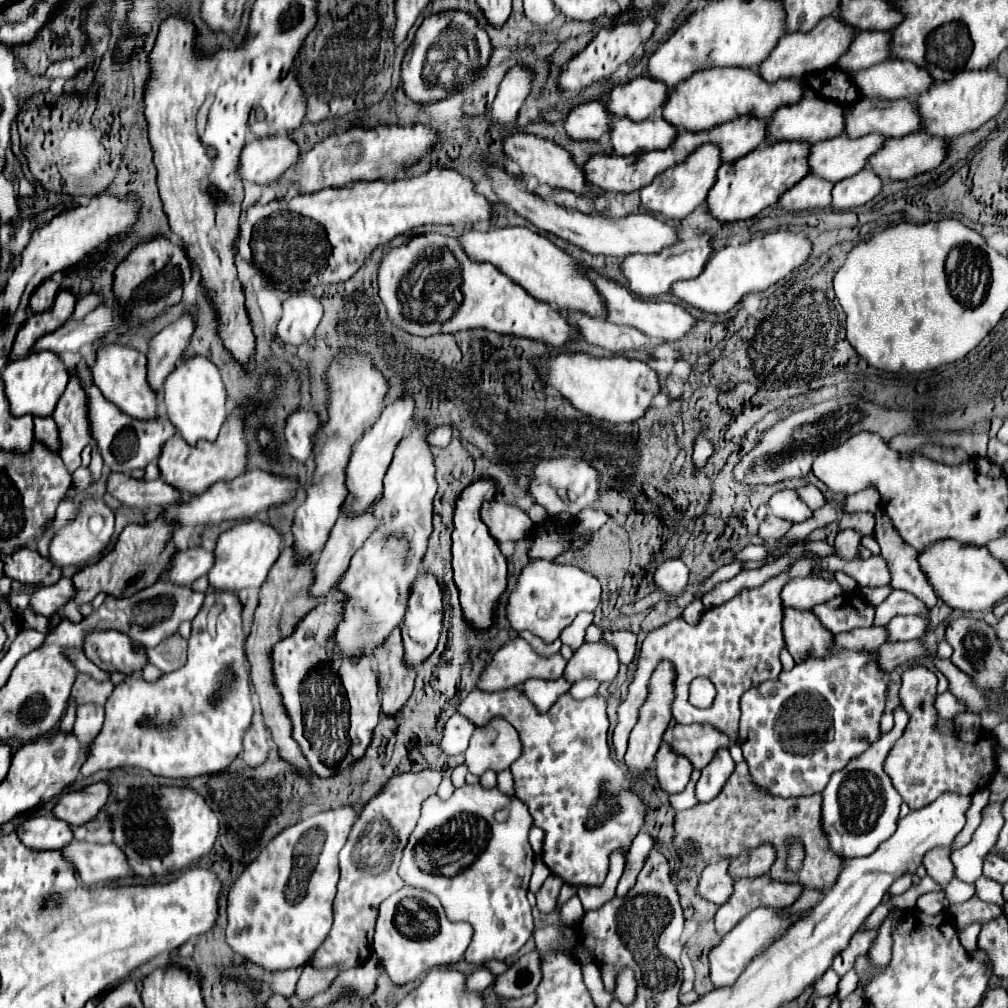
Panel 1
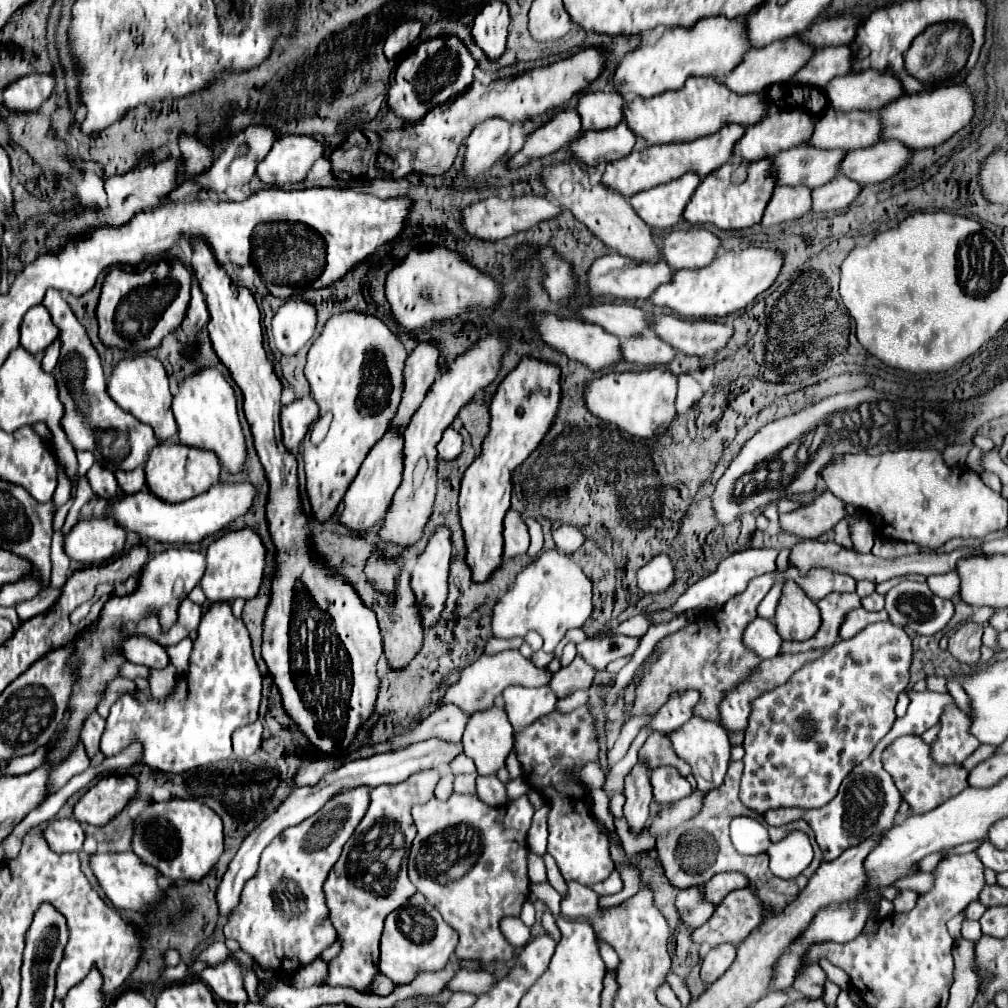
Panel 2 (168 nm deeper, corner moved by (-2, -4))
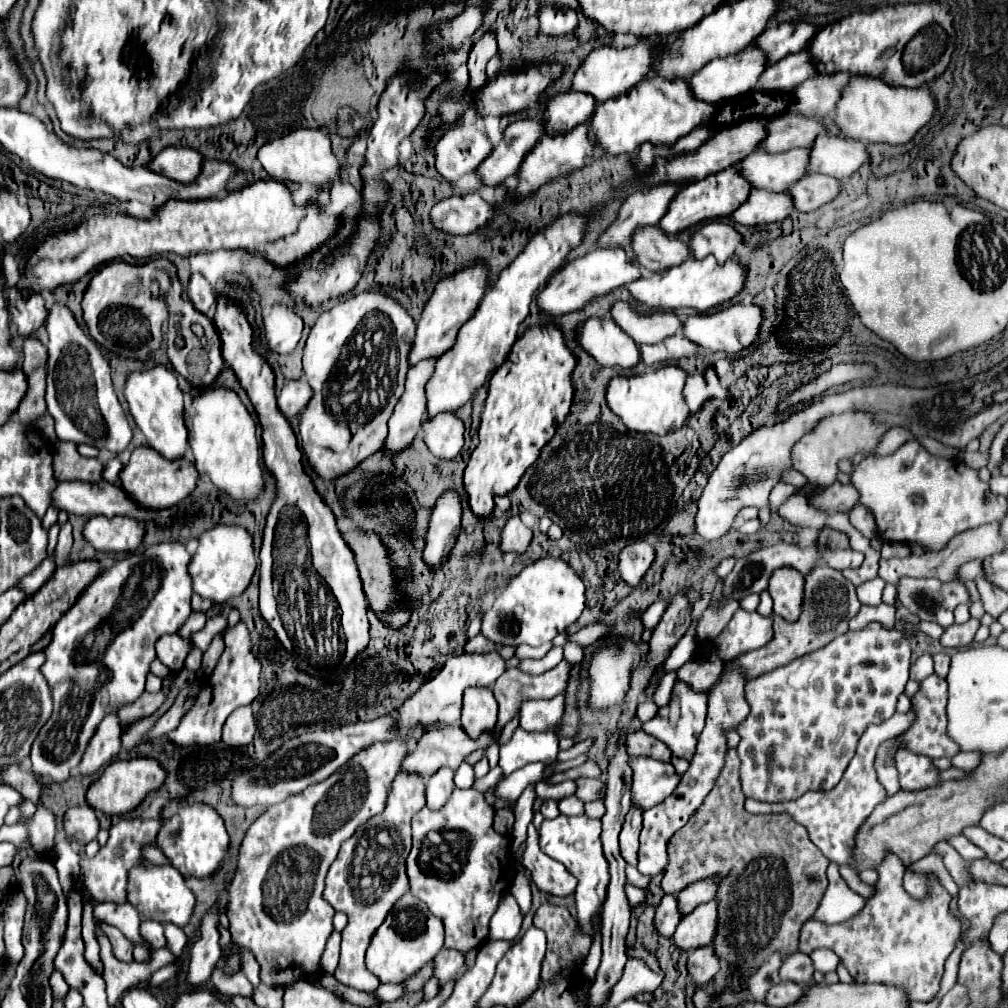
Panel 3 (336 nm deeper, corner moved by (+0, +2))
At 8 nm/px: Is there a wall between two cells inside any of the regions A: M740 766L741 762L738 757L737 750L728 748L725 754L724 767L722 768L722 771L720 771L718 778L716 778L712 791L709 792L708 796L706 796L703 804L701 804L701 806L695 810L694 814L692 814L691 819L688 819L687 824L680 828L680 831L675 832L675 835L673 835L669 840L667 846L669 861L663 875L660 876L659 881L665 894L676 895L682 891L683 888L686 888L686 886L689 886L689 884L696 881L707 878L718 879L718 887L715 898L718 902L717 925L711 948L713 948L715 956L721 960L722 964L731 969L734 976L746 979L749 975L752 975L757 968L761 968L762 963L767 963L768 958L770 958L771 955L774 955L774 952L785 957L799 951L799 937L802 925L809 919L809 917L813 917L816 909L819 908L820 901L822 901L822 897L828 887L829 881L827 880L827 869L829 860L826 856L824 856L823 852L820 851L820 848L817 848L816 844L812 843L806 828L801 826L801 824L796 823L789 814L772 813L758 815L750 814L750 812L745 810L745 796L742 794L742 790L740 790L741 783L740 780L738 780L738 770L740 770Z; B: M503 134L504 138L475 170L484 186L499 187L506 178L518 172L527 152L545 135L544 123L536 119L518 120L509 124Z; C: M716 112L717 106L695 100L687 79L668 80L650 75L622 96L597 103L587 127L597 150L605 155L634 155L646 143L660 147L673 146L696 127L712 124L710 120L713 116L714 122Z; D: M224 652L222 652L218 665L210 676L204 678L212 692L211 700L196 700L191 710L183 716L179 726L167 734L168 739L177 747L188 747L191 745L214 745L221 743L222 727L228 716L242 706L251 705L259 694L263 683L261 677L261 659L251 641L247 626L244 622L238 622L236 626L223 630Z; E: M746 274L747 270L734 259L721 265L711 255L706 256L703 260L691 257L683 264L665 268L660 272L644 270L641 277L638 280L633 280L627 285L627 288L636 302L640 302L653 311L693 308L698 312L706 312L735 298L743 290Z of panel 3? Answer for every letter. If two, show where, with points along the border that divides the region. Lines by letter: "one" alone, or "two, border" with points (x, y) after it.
A: one
B: one
C: one
D: one
E: one

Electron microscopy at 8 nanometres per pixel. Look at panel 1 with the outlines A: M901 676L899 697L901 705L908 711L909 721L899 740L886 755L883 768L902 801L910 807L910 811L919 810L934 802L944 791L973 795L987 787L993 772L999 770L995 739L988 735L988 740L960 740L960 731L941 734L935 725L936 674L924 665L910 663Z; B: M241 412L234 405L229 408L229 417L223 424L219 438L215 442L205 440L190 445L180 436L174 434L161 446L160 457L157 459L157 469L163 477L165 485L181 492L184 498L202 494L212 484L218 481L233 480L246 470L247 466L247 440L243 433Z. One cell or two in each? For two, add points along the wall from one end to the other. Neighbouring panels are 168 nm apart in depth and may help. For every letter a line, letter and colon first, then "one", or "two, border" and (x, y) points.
A: one
B: one

